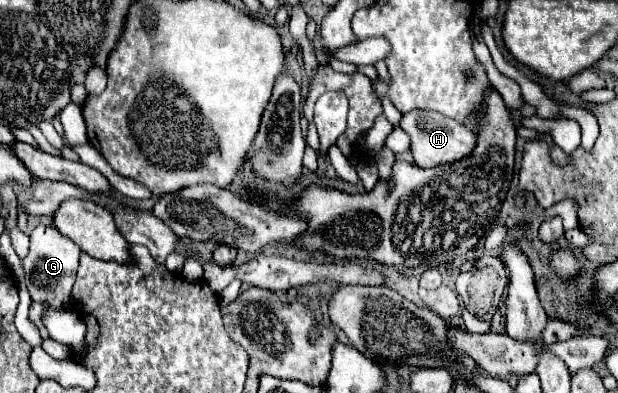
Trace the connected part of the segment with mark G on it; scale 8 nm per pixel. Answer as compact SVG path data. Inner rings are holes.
M37 226L29 234L29 240L31 248L25 258L25 282L33 302L47 302L53 308L67 308L69 292L73 288L75 274L79 268L81 248L69 238L61 236L53 226Z

